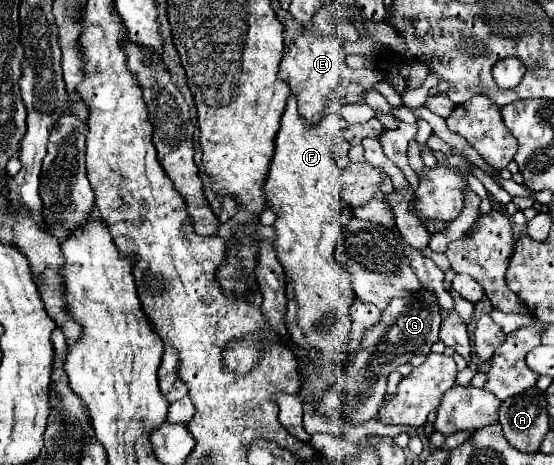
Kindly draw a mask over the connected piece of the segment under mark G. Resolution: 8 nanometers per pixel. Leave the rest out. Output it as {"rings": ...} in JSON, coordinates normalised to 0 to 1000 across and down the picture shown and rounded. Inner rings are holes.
{"rings":[[[762,617],[758,630],[708,643],[700,665],[690,669],[686,690],[671,708],[664,708],[664,716],[657,716],[650,746],[643,751],[628,789],[621,789],[603,828],[621,854],[617,862],[621,888],[614,892],[610,905],[632,914],[653,914],[671,897],[679,897],[682,875],[693,862],[697,819],[700,819],[686,815],[686,802],[700,806],[715,798],[718,785],[736,781],[747,763],[773,763],[776,746],[791,733],[791,712],[794,712],[794,656],[776,622]]]}

